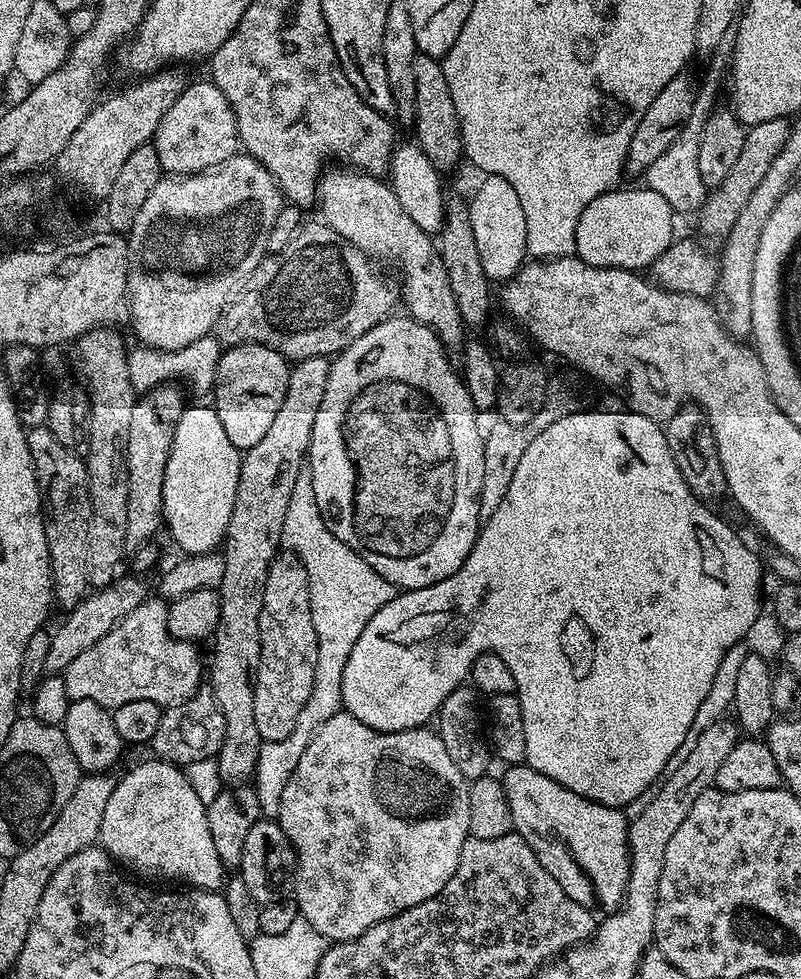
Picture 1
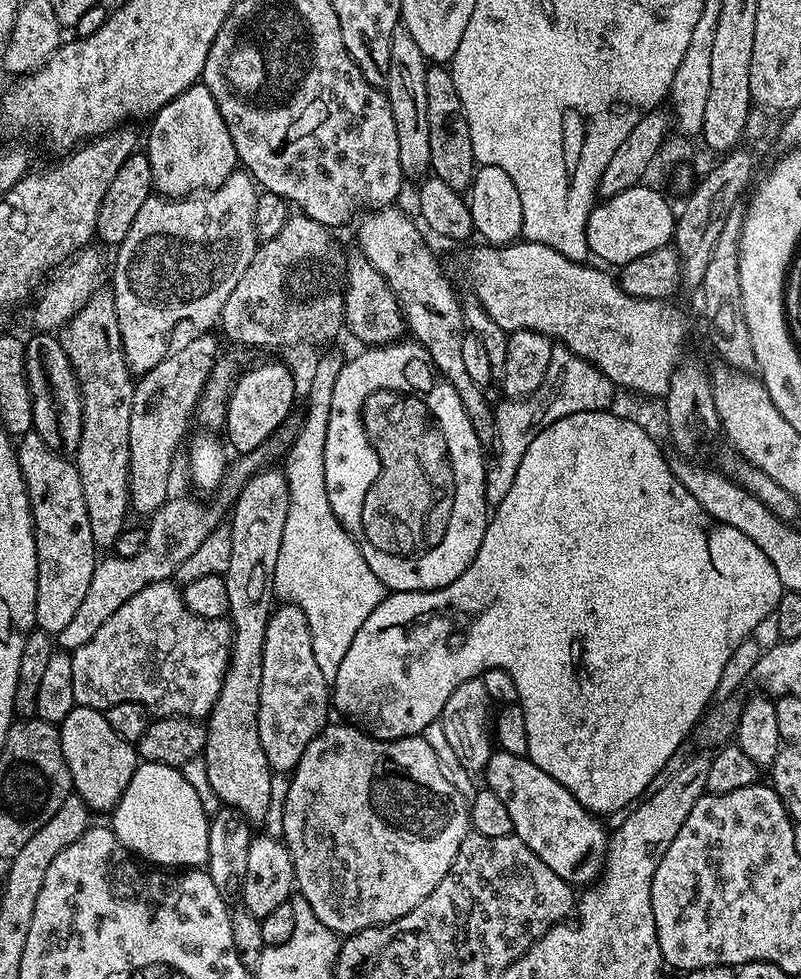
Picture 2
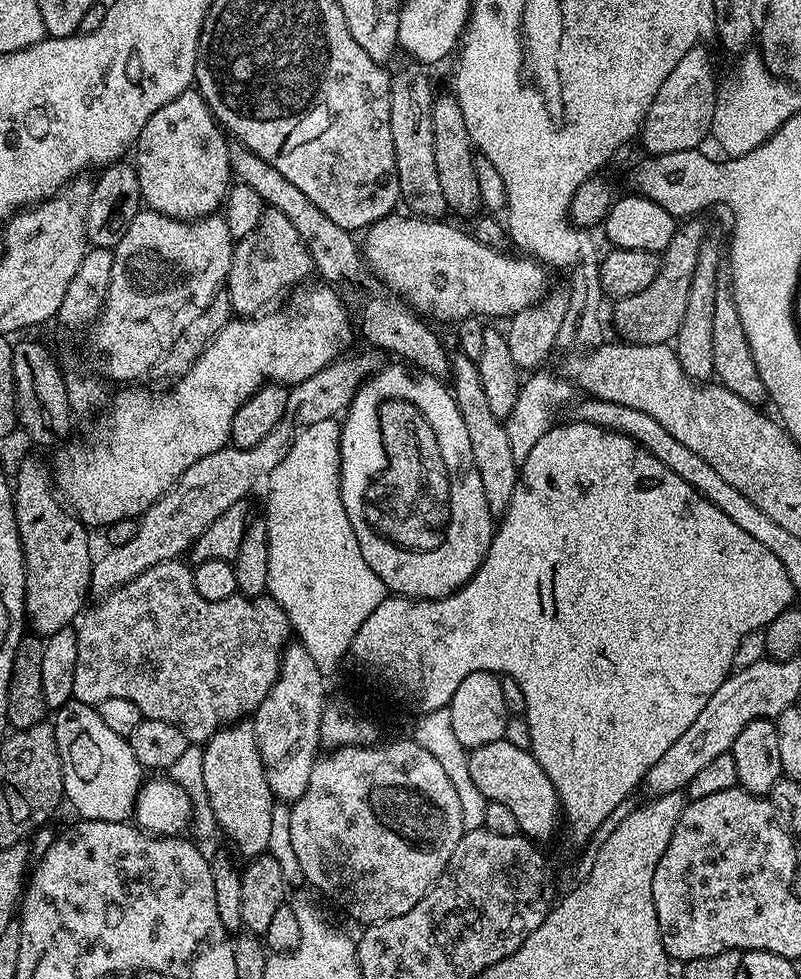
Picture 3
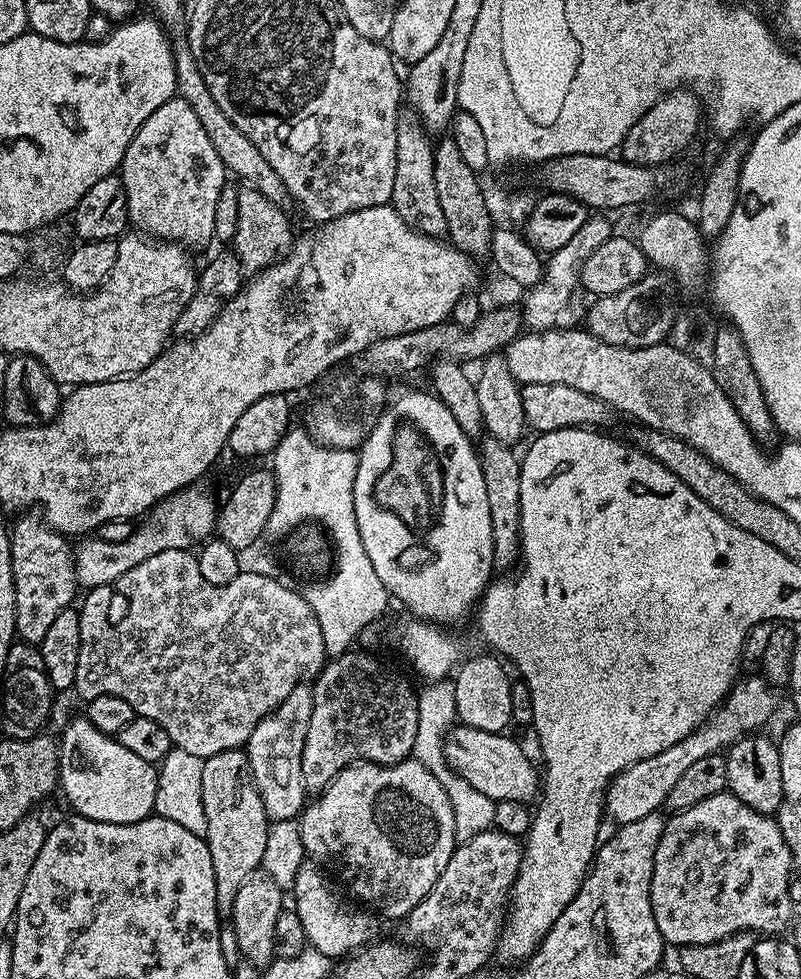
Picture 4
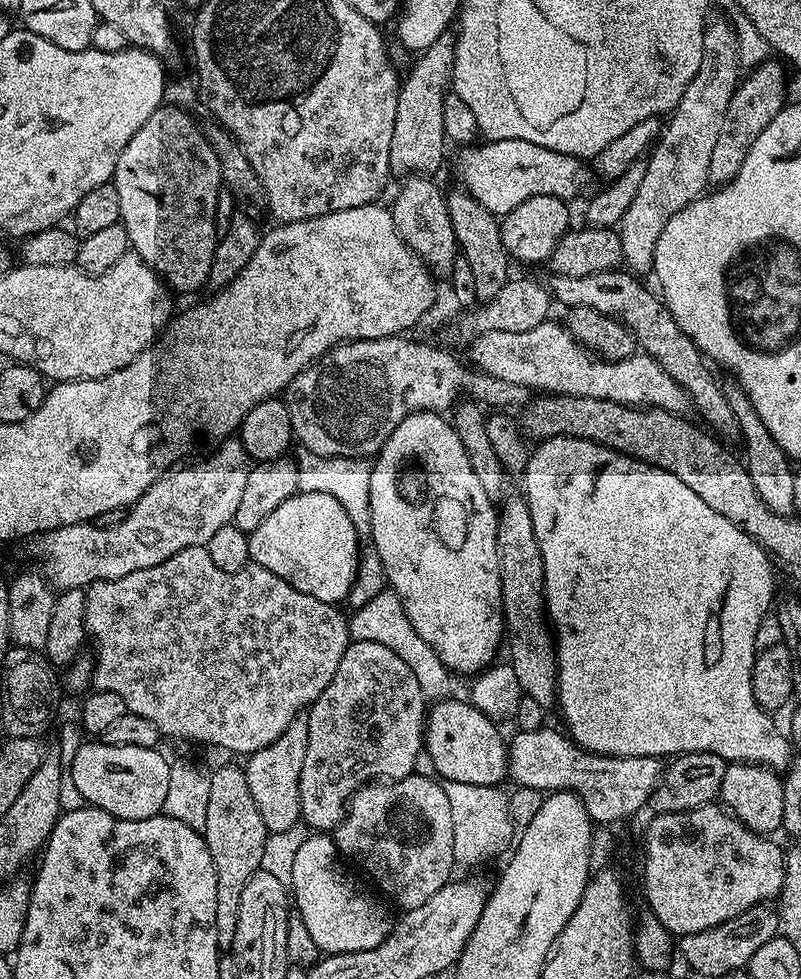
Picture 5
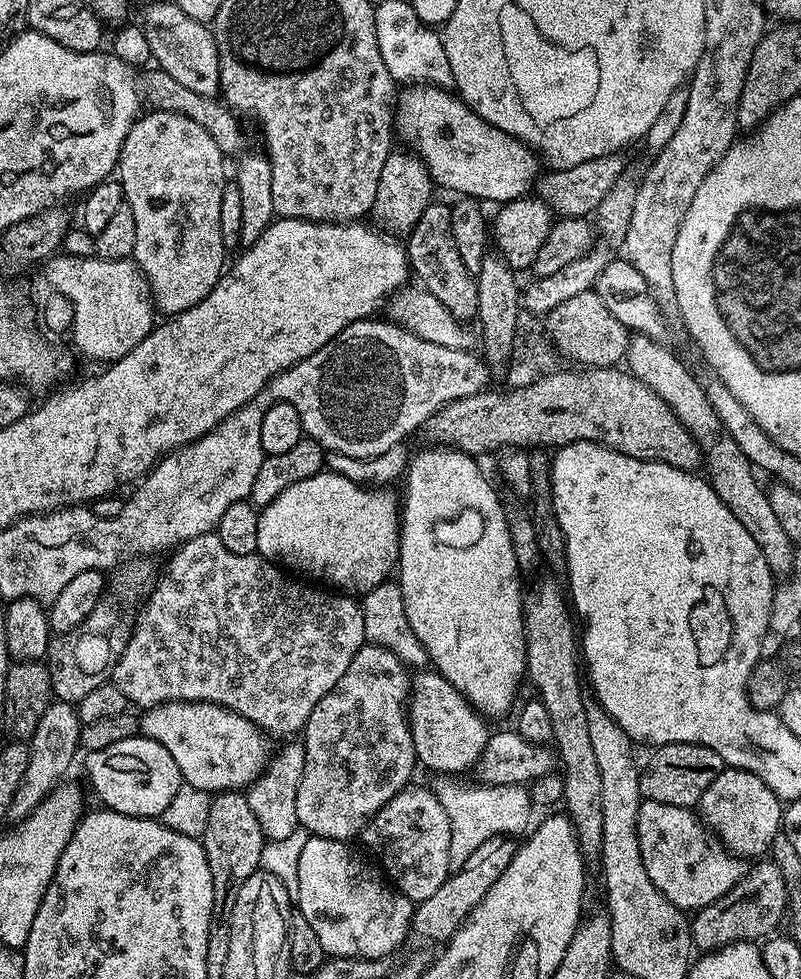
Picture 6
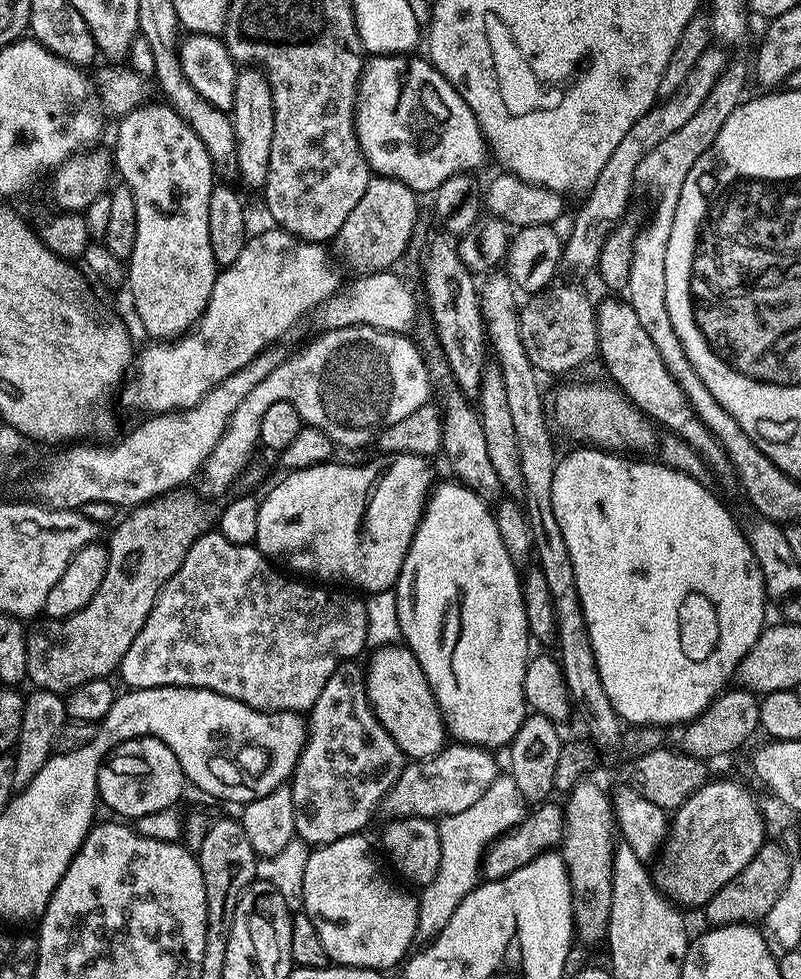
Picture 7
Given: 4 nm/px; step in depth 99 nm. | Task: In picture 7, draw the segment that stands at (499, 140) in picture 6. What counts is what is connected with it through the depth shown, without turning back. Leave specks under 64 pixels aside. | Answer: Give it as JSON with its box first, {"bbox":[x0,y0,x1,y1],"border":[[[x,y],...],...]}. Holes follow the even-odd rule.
{"bbox":[356,55,486,194],"border":[[[373,55],[365,63],[356,98],[356,137],[368,167],[375,175],[400,180],[417,194],[432,194],[447,179],[460,173],[475,173],[475,168],[482,167],[486,145],[478,122],[462,94],[454,90],[452,83],[432,65],[431,59],[424,57],[423,60],[418,55]]]}

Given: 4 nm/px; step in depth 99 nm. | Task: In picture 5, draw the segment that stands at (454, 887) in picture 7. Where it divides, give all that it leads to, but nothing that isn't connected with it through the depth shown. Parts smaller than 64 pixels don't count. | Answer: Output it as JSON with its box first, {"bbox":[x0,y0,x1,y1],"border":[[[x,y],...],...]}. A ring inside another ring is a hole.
{"bbox":[443,781,514,864],"border":[[[443,781],[454,821],[454,858],[456,864],[476,864],[487,856],[496,856],[514,840],[514,825],[508,809],[508,792],[500,786],[474,786],[466,782]]]}

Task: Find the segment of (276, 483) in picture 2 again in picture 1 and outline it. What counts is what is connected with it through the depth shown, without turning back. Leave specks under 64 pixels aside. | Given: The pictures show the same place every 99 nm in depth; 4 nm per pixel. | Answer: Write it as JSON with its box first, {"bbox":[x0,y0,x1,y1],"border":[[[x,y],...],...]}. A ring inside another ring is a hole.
{"bbox":[210,356,330,782],"border":[[[327,356],[297,360],[289,367],[286,398],[282,398],[278,415],[274,417],[272,425],[266,429],[262,442],[258,442],[258,446],[247,449],[240,457],[238,494],[234,494],[234,510],[230,514],[230,526],[226,526],[222,545],[226,574],[218,589],[220,613],[214,639],[211,641],[211,644],[213,643],[212,664],[210,660],[210,680],[212,676],[210,691],[212,697],[216,699],[216,705],[222,710],[222,718],[226,722],[222,746],[215,757],[224,782],[248,782],[256,775],[258,750],[262,743],[258,734],[258,725],[254,722],[254,686],[260,661],[258,618],[262,614],[262,590],[266,590],[266,574],[282,548],[280,535],[282,526],[286,522],[286,506],[290,506],[290,494],[294,494],[294,482],[306,464],[310,438],[314,430],[314,418],[318,418],[318,406],[322,406],[322,394],[326,394],[329,367],[330,360]]]}

